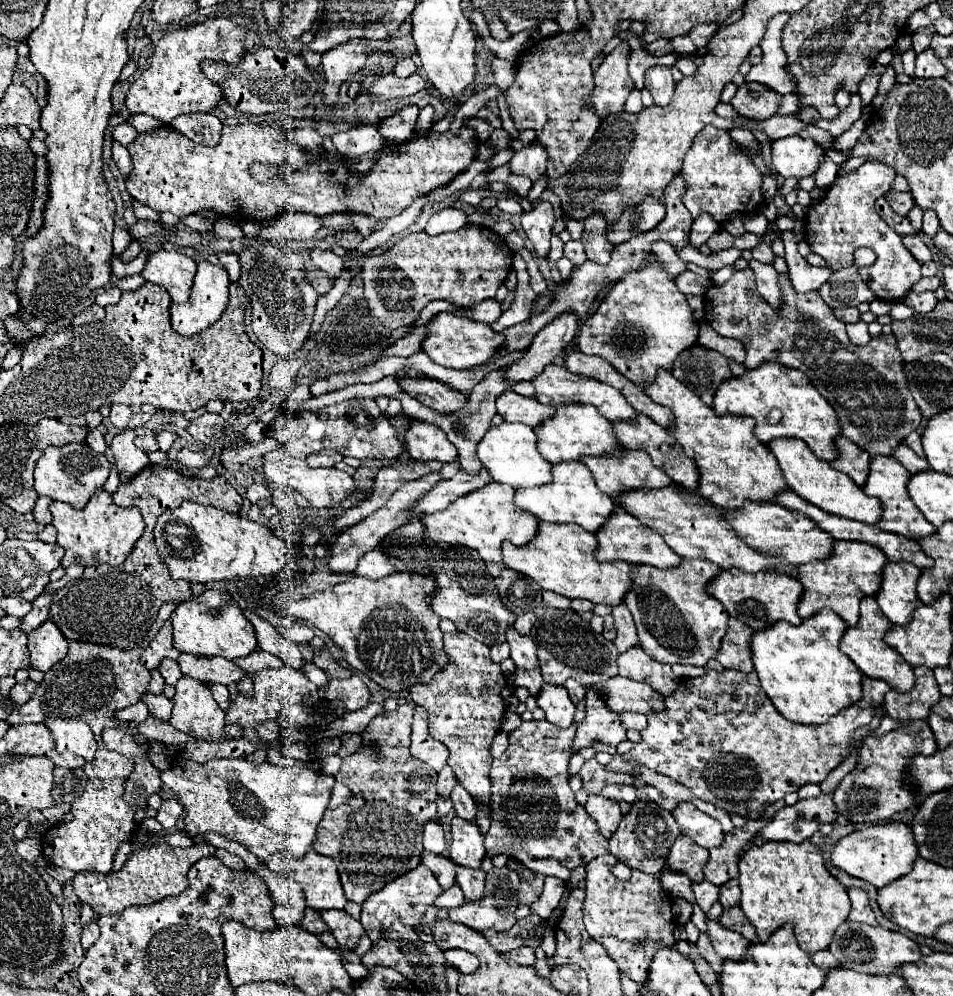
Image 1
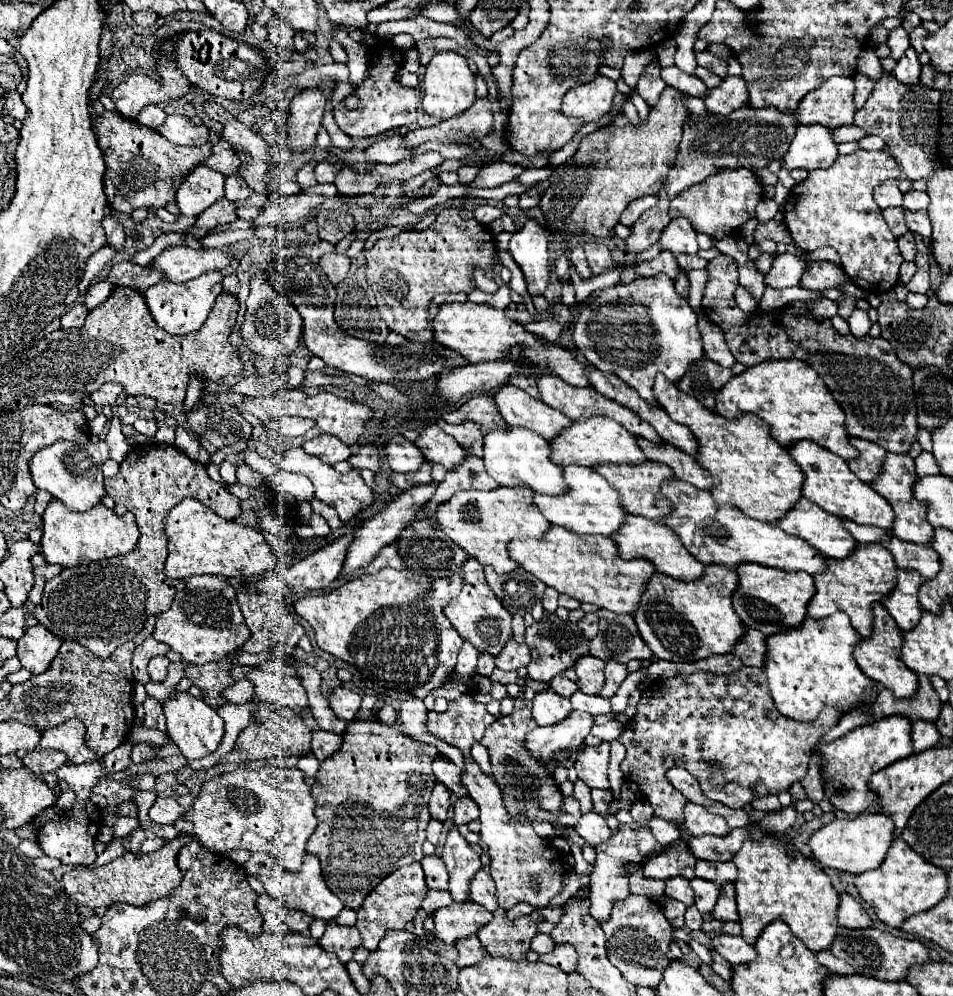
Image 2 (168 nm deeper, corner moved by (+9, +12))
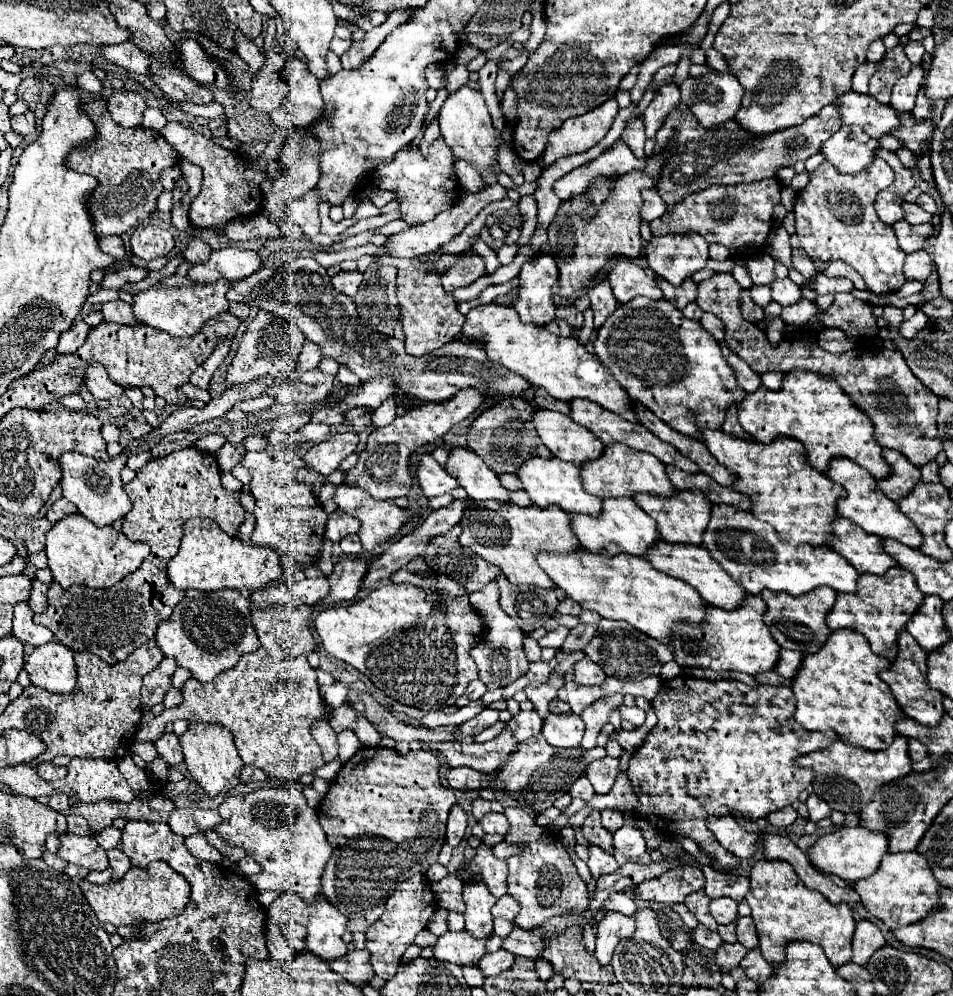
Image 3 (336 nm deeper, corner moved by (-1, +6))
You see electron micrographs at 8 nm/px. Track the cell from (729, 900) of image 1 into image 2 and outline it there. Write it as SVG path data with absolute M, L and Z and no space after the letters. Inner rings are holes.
M726 882L720 888L720 896L718 896L718 902L712 910L712 916L716 920L738 920L736 898L734 898L734 882Z

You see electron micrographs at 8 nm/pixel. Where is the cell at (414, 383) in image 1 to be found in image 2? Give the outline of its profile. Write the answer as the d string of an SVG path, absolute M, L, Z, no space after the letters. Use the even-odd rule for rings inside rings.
M474 396L468 402L464 402L462 406L458 406L456 410L450 410L446 414L442 414L442 418L450 424L460 424L466 420L476 420L482 424L482 432L490 430L492 426L502 426L504 420L500 418L494 398L492 396Z

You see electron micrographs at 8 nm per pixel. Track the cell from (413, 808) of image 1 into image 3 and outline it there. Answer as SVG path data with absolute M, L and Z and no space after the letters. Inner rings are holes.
M364 748L342 766L334 784L324 796L318 816L334 852L326 866L326 876L322 876L322 894L348 918L348 932L366 932L368 926L382 916L388 896L394 894L402 880L406 880L410 874L426 874L426 870L436 864L440 848L446 842L444 836L448 812L456 804L454 792L440 784L438 766L438 756L428 750L400 756L390 748Z

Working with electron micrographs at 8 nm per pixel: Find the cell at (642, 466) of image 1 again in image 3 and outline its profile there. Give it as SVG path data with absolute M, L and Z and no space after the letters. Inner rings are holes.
M698 490L694 492L678 492L672 498L658 498L658 496L650 496L650 494L638 494L634 496L636 504L656 520L658 524L658 532L664 538L664 542L670 544L690 544L690 546L700 546L702 544L702 534L708 526L710 520L710 500L706 500L706 496Z

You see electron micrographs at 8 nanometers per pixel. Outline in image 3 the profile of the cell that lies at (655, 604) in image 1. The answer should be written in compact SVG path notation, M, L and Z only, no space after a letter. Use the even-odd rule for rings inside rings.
M748 596L746 602L732 612L708 606L706 626L694 628L690 624L680 624L674 632L670 648L676 654L676 662L688 668L710 668L716 672L746 672L750 676L764 674L776 668L780 658L780 646L764 624L766 604L760 596Z

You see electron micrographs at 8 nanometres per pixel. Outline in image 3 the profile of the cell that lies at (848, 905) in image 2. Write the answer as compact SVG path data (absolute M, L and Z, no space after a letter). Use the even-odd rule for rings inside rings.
M870 920L858 922L856 932L854 932L854 942L852 942L852 948L854 948L852 962L858 966L866 966L870 956L884 944L886 944L886 940L876 924L872 924Z

